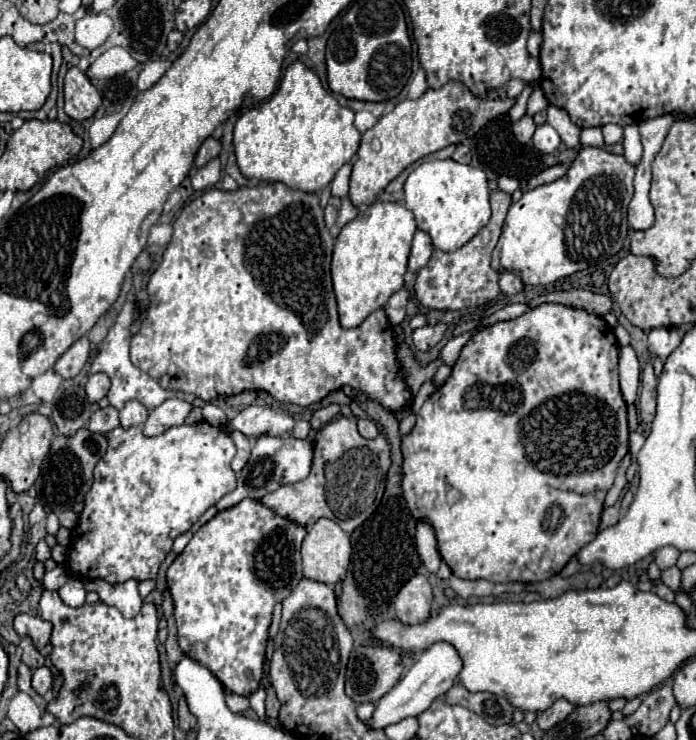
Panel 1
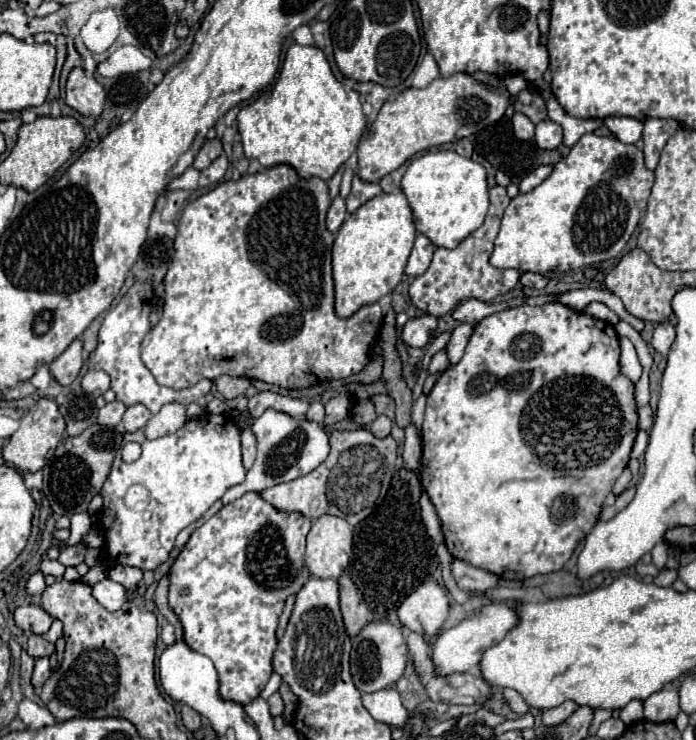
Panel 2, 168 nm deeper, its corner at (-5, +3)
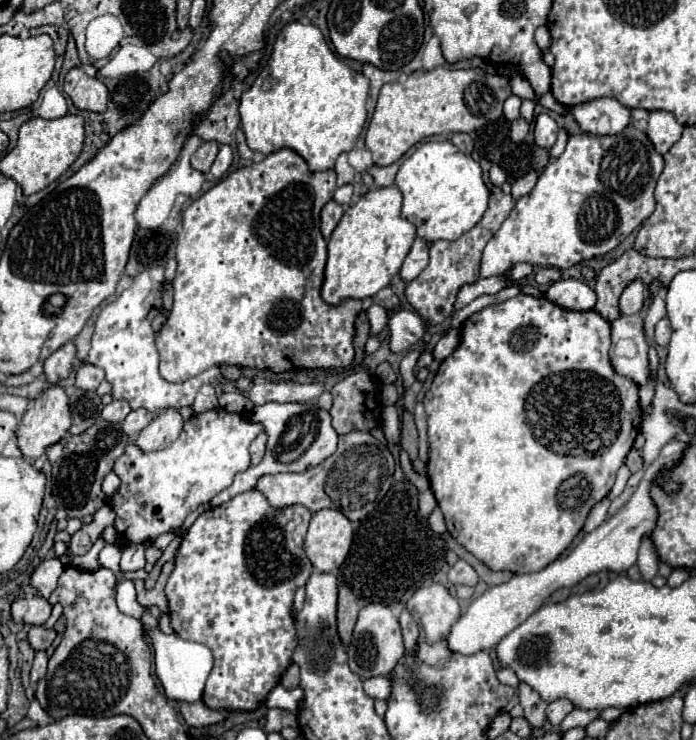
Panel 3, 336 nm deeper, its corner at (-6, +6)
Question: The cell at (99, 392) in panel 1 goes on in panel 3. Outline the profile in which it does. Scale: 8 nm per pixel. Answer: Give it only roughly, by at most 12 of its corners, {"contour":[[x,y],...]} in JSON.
{"contour":[[84,362],[76,372],[76,386],[96,390],[104,370]]}

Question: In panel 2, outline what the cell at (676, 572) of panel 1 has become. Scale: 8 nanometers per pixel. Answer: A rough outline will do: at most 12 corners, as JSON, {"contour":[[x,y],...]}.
{"contour":[[663,569],[653,583],[671,587],[677,579],[675,569]]}

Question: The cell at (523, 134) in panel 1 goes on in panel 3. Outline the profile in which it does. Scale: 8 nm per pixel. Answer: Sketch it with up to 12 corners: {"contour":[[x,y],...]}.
{"contour":[[524,118],[512,122],[510,138],[522,142],[530,124]]}

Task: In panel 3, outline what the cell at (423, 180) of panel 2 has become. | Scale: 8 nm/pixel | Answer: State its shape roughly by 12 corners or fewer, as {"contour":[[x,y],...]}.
{"contour":[[450,140],[420,144],[396,186],[426,242],[480,222],[480,164]]}

